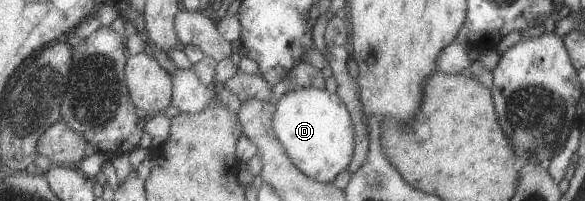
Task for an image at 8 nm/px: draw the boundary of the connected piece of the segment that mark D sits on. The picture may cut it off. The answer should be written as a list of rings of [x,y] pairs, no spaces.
[[[301,88],[300,90],[287,91],[277,101],[276,106],[274,127],[293,163],[296,163],[296,166],[311,179],[332,184],[339,173],[348,169],[356,150],[356,127],[352,112],[349,111],[347,104],[341,99],[337,91],[329,93],[327,89]]]

